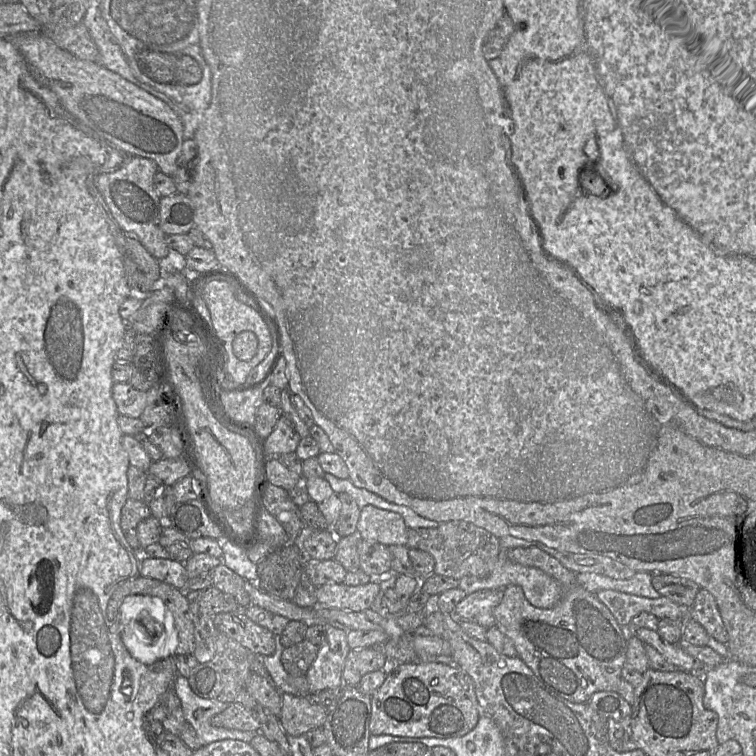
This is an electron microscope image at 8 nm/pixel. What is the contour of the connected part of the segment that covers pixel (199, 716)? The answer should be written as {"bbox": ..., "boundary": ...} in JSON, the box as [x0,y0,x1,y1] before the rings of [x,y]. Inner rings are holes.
{"bbox":[174,677,260,746],"boundary":[[[177,677],[174,691],[181,701],[180,707],[186,722],[195,729],[202,746],[225,739],[237,739],[250,743],[260,733],[260,731],[239,731],[212,726],[211,718],[226,709],[230,703],[197,696],[192,691],[186,677]]]}

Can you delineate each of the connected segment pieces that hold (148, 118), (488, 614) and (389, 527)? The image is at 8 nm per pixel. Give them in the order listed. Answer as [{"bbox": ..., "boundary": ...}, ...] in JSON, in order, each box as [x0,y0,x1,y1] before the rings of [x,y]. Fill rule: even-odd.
[{"bbox":[7,32,184,176],"boundary":[[[41,32],[19,33],[7,39],[10,39],[22,54],[35,80],[53,91],[65,109],[80,123],[92,129],[98,137],[118,148],[127,157],[149,158],[156,162],[160,172],[169,176],[175,173],[184,142],[183,123],[177,113],[164,101],[96,62],[75,57],[59,48],[53,40]]]},{"bbox":[454,589,503,629],"boundary":[[[484,589],[467,595],[455,607],[454,616],[486,629],[494,626],[494,609],[503,598],[503,589]]]},{"bbox":[357,505,408,546],"boundary":[[[366,505],[360,510],[357,522],[358,539],[385,546],[406,546],[408,528],[403,517],[393,511]]]}]

